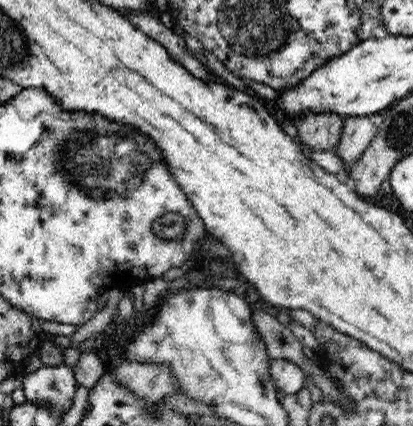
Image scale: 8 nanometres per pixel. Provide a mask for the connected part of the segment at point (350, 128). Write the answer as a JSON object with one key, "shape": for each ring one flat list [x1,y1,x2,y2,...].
{"shape":[[375,113,369,116,347,116,345,118,340,142,335,148,337,153,345,159,345,172,349,173,354,160,362,154,362,151,375,138,383,121,383,113]]}

